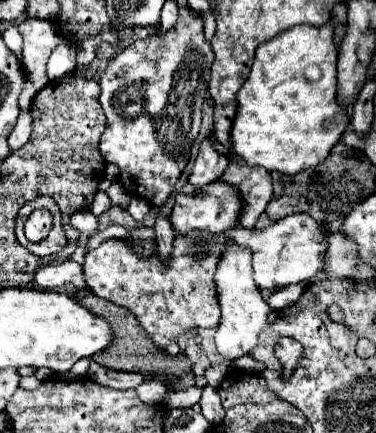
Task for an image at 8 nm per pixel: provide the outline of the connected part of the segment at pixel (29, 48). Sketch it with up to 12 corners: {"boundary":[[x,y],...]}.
{"boundary":[[25,18],[23,64],[35,90],[47,84],[47,58],[61,44],[51,20]]}

